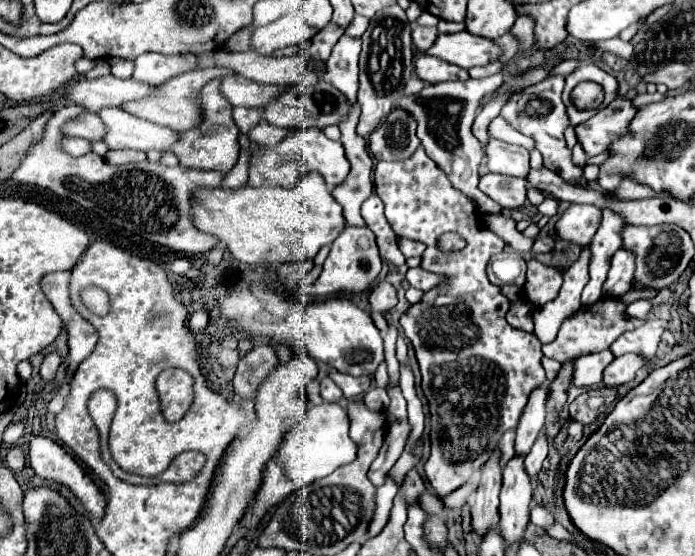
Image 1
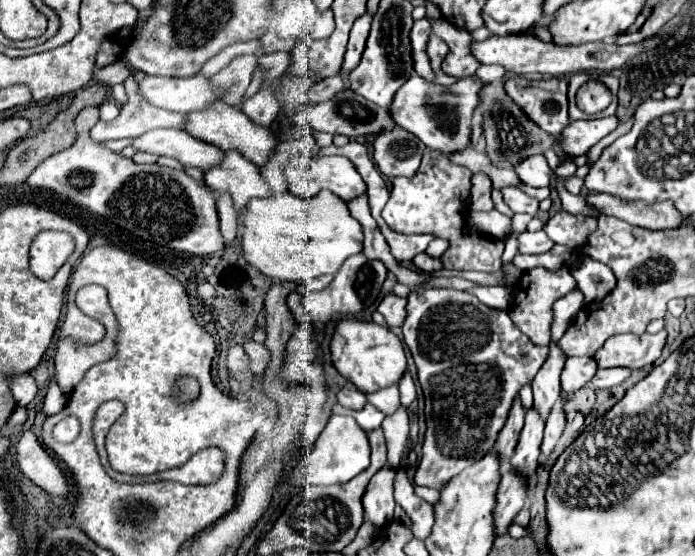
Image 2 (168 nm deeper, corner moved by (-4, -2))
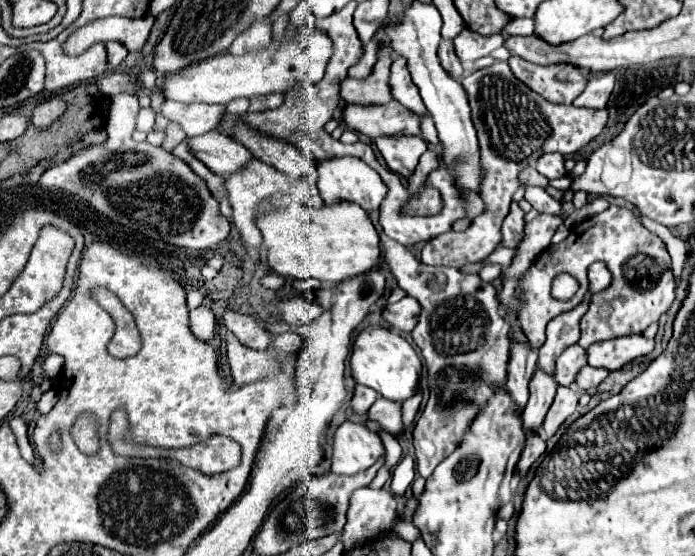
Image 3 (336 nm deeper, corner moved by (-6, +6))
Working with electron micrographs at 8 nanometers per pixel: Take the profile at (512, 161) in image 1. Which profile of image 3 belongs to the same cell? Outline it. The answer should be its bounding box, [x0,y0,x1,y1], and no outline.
[535,154,567,180]

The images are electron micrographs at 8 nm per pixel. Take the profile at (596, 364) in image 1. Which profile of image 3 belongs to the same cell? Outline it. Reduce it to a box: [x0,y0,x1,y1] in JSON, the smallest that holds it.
[555,344,587,386]

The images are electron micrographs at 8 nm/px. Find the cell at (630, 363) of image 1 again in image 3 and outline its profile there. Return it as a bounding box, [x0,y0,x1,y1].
[577,366,609,390]

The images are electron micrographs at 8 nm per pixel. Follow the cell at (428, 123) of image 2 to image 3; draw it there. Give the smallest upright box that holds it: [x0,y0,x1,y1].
[389,58,429,118]

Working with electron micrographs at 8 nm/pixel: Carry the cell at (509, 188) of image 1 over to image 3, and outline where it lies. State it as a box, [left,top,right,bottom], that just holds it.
[523,188,561,214]

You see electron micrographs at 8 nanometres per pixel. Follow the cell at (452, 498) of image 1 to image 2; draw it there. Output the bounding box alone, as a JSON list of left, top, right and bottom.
[414,486,439,504]

